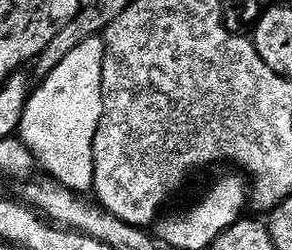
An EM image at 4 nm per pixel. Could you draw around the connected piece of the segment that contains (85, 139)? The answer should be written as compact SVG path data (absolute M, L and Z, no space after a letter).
M100 36L87 39L73 51L36 88L30 92L19 130L20 140L32 151L36 164L46 169L48 176L75 193L88 194L93 187L93 144L101 118L101 80L105 42Z

